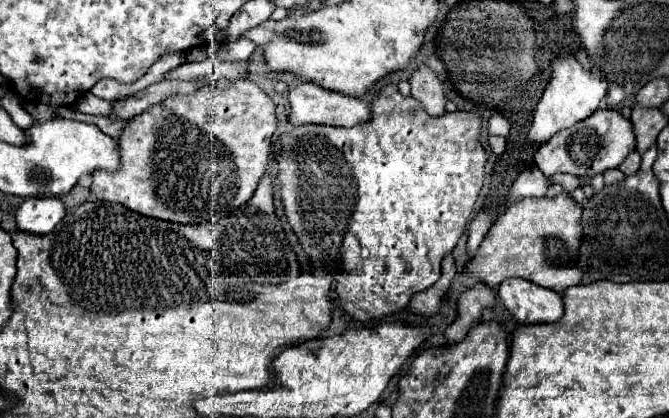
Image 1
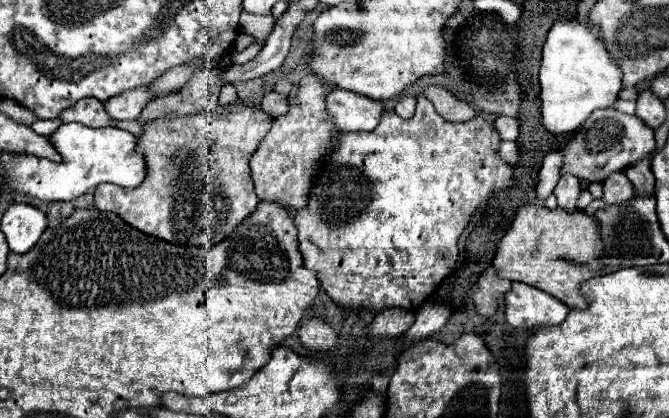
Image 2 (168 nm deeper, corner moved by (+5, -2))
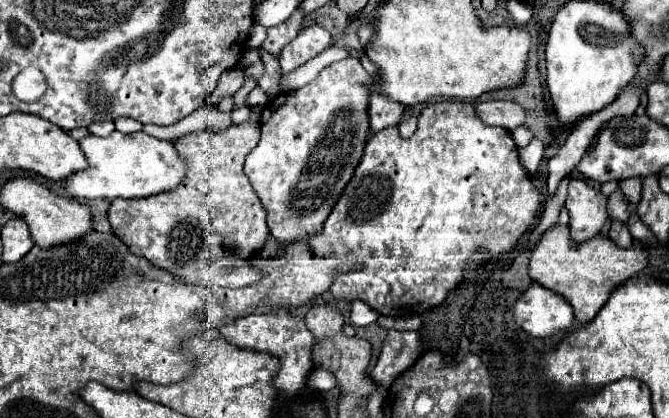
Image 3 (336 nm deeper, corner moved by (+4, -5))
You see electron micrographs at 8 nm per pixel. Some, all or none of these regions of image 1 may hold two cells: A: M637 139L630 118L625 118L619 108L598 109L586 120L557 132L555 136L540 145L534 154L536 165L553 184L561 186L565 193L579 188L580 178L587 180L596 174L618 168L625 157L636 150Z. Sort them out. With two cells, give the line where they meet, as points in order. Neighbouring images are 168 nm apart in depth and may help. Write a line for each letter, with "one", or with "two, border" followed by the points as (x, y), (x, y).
A: two, border (550, 178), (554, 173), (559, 172), (576, 175), (579, 178)

